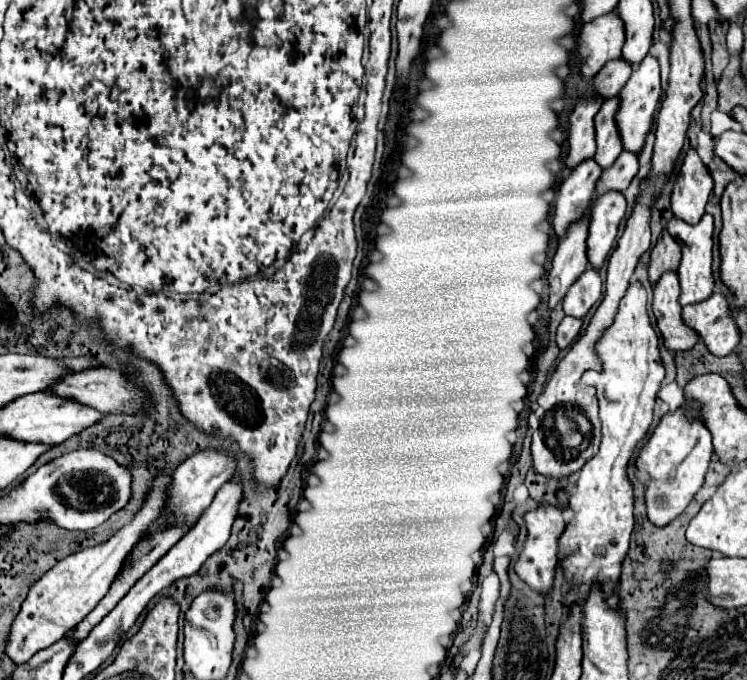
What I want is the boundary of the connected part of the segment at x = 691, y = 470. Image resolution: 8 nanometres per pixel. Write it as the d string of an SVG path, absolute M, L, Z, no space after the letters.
M686 404L672 414L666 414L634 462L636 470L648 474L648 486L644 492L646 516L658 528L670 524L686 510L702 486L712 460L710 432L702 422L686 418L688 408L696 408L696 404Z

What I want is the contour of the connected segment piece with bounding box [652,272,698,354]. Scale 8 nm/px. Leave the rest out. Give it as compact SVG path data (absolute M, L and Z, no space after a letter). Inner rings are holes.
M666 272L654 286L652 310L656 316L658 330L664 338L664 346L674 354L686 352L698 342L694 330L688 330L688 326L682 322L682 306L678 304L678 296L678 276L674 272Z

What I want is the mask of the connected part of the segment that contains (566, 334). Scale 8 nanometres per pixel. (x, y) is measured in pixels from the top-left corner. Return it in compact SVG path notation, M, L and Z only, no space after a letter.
M566 316L566 318L562 320L562 324L558 326L558 332L556 332L556 344L558 344L558 348L562 350L562 348L570 346L570 344L578 338L580 328L582 328L582 320L578 320L578 318L568 318L568 316Z

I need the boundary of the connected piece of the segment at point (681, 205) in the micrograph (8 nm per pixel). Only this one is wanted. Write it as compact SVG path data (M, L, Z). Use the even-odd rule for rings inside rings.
M694 148L684 156L682 166L678 168L674 188L670 194L670 208L674 216L688 224L700 222L704 216L704 206L712 192L712 176Z

